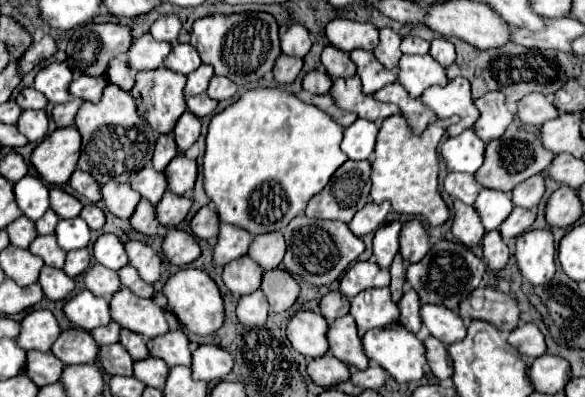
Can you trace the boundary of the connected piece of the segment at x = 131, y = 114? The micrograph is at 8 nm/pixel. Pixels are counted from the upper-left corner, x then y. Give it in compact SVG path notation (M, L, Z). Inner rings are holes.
M108 84L108 88L104 88L104 96L98 104L84 102L80 106L74 126L82 136L78 166L80 170L88 172L98 184L106 184L108 180L116 178L120 180L122 176L132 176L152 162L158 134L138 116L134 98L114 84Z

